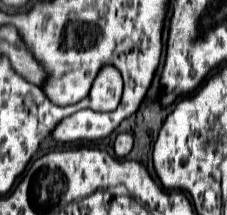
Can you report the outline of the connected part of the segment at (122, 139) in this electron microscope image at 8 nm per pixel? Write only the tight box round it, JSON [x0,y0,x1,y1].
[114,134,132,156]

